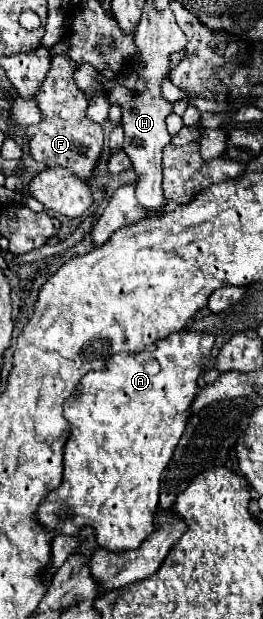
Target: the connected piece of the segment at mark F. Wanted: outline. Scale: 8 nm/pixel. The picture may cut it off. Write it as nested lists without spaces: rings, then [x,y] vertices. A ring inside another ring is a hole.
[[[54,55],[50,63],[50,71],[42,81],[40,91],[34,95],[34,101],[40,107],[42,121],[30,129],[26,129],[26,143],[30,149],[30,157],[34,161],[44,163],[46,167],[66,167],[74,171],[84,181],[94,179],[94,169],[102,155],[102,125],[90,121],[86,117],[86,95],[76,87],[72,73],[76,63],[68,55]]]

